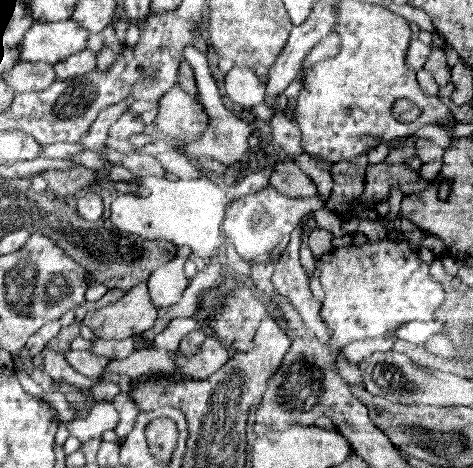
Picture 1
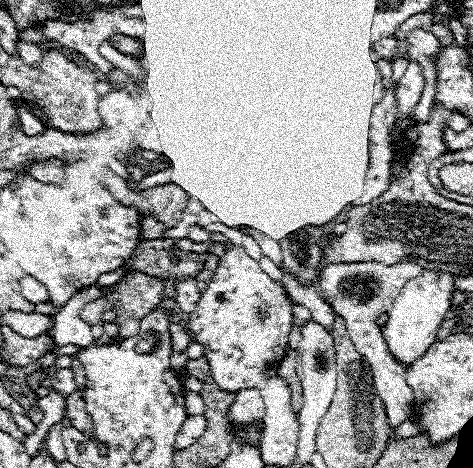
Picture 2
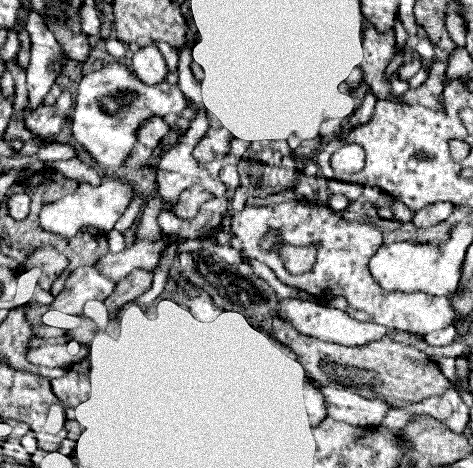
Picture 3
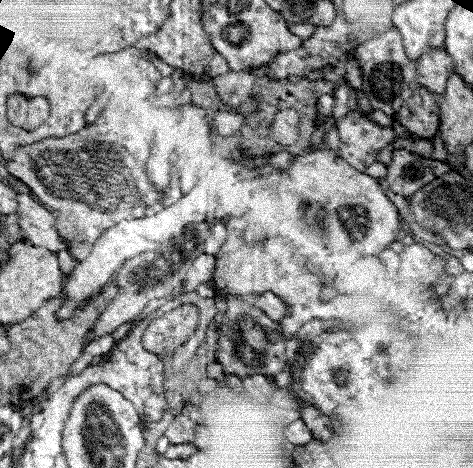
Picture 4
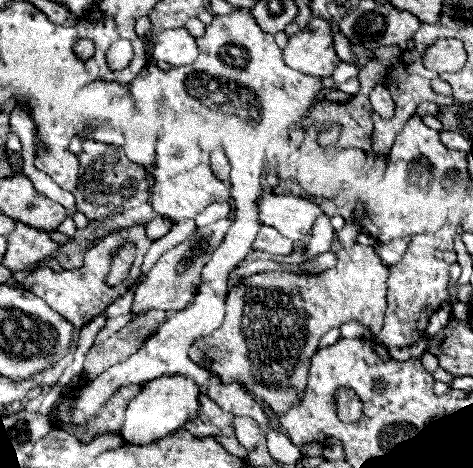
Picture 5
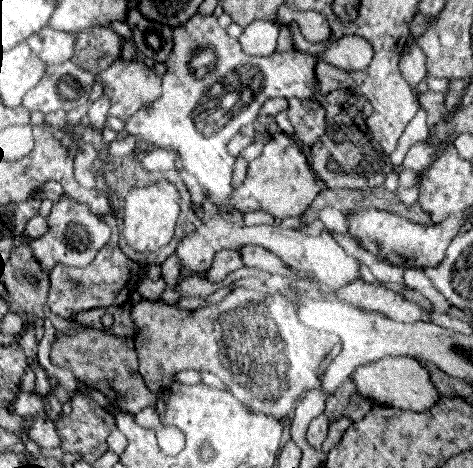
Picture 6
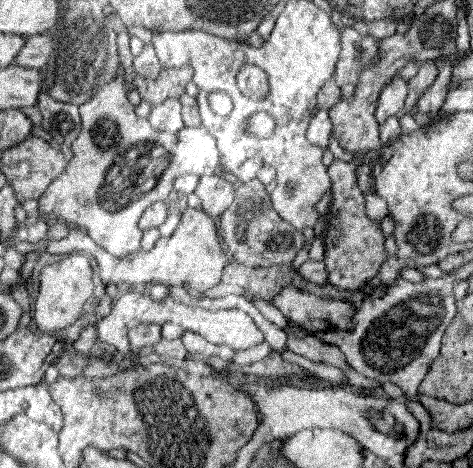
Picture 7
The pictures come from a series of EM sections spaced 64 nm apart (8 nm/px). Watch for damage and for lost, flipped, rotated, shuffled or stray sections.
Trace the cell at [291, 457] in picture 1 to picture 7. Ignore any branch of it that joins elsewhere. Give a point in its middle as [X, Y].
[331, 454]

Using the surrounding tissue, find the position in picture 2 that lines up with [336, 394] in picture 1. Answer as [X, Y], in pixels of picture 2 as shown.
[355, 322]

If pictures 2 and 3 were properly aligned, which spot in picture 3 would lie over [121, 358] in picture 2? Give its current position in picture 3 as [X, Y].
[369, 133]

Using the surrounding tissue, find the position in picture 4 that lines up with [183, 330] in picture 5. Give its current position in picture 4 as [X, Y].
[100, 267]

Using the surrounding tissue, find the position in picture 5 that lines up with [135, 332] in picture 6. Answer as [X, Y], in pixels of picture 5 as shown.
[376, 270]

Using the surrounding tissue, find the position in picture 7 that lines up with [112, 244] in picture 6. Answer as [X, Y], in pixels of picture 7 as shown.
[26, 326]

